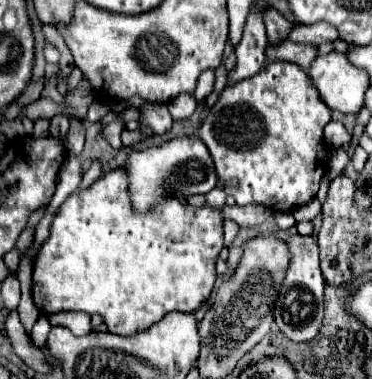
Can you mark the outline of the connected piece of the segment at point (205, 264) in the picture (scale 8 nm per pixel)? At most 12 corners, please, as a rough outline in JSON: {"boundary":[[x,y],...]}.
{"boundary":[[121,169],[33,261],[41,313],[135,335],[215,283],[219,209],[133,215]]}

